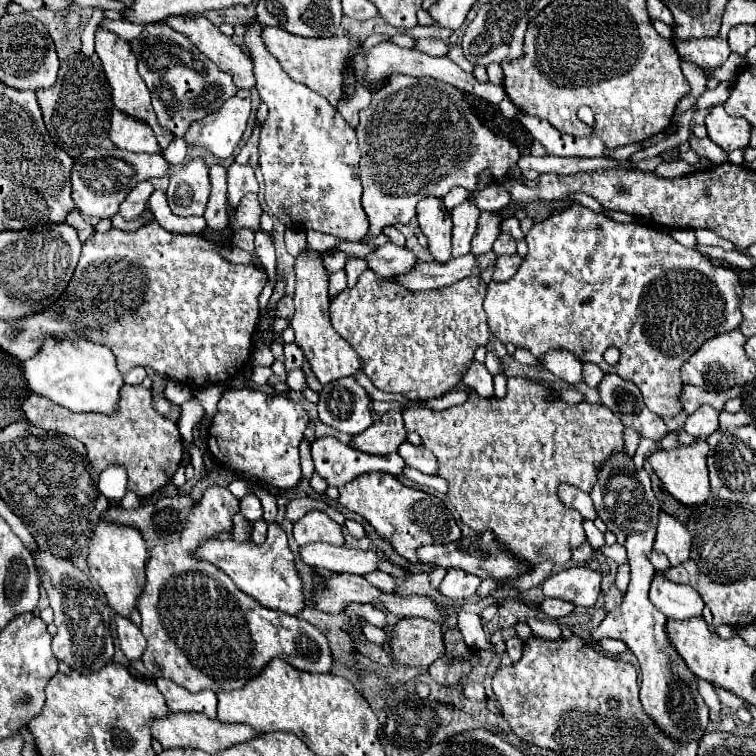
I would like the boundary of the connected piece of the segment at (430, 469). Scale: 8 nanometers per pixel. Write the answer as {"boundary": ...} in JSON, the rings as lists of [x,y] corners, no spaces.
{"boundary":[[[405,442],[405,444],[401,444],[401,448],[397,452],[407,462],[407,466],[411,466],[423,474],[431,474],[431,476],[437,474],[437,458],[435,458],[435,454],[427,452],[425,446],[413,446],[413,444]]]}

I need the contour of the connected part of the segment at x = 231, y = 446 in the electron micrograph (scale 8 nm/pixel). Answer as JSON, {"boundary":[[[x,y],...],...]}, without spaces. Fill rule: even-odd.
{"boundary":[[[231,388],[219,398],[207,446],[215,460],[231,470],[243,470],[281,490],[293,488],[301,478],[299,442],[307,428],[309,416],[303,406],[283,394],[263,394],[251,388]]]}

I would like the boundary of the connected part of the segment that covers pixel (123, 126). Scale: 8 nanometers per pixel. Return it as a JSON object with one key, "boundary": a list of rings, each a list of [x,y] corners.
{"boundary":[[[113,110],[111,116],[111,128],[109,128],[109,140],[129,152],[145,152],[145,154],[157,154],[157,140],[153,140],[153,134],[141,120],[129,120],[123,112]]]}

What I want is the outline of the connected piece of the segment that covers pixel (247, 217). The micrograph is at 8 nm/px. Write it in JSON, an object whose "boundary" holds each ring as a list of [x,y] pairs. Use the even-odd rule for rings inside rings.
{"boundary":[[[249,194],[245,196],[245,200],[241,200],[235,216],[229,220],[229,230],[235,232],[239,228],[251,228],[251,230],[259,230],[259,216],[261,216],[261,204],[257,200],[257,194]]]}

